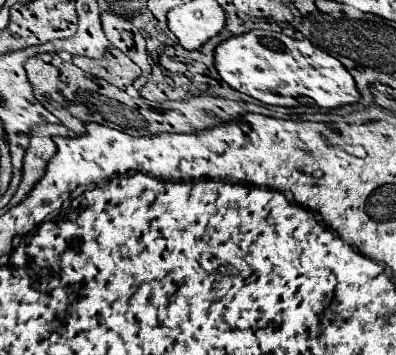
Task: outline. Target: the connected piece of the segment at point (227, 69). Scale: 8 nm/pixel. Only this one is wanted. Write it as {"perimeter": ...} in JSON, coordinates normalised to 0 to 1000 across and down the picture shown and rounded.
{"perimeter":[[[710,90],[583,101],[543,135],[543,192],[593,254],[629,265],[669,293],[745,299],[755,270],[785,276],[811,304],[851,304],[907,282],[891,214],[836,152],[795,135],[780,113],[750,113]]]}

